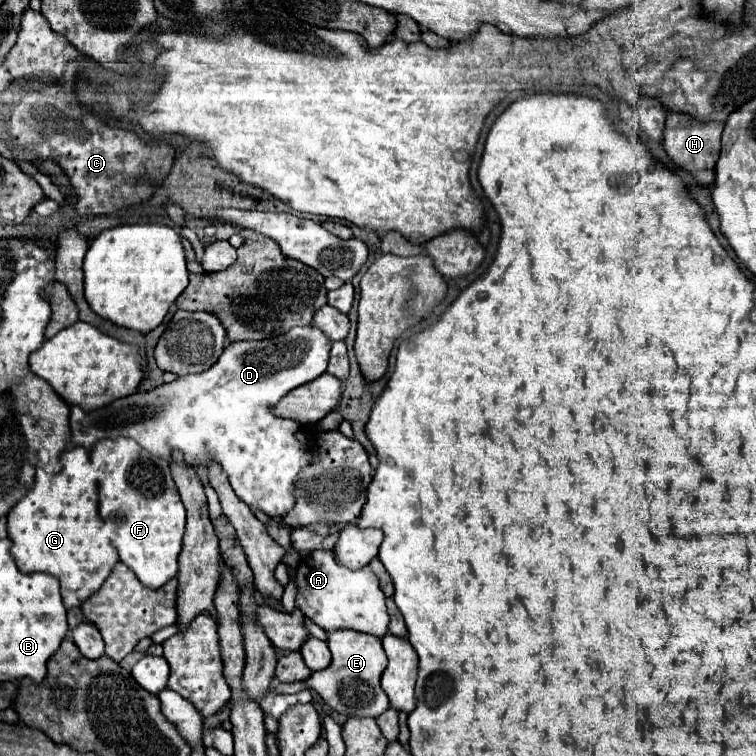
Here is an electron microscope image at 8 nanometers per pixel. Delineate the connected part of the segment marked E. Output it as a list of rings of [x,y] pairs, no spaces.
[[[334,630],[328,634],[328,648],[332,652],[332,664],[320,672],[314,672],[306,682],[278,684],[276,694],[292,694],[302,688],[316,690],[322,700],[336,712],[346,716],[372,716],[378,718],[390,708],[390,700],[380,686],[380,676],[386,668],[386,654],[382,642],[376,636],[360,634],[354,630]]]

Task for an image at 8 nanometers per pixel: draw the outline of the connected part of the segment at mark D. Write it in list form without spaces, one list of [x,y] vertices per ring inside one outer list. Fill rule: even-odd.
[[[298,326],[284,336],[260,340],[260,342],[234,342],[230,344],[220,360],[202,374],[180,376],[170,384],[162,384],[150,392],[136,392],[132,396],[120,398],[106,408],[84,412],[78,406],[70,410],[72,444],[90,448],[100,438],[126,436],[144,446],[150,454],[170,460],[172,450],[178,448],[184,454],[186,464],[206,466],[212,460],[222,466],[228,474],[230,484],[238,498],[242,498],[252,510],[260,508],[272,518],[280,518],[294,506],[294,482],[298,472],[316,458],[314,448],[306,448],[310,442],[296,440],[300,424],[294,420],[282,420],[272,414],[272,406],[286,396],[290,390],[318,378],[326,372],[332,340],[316,326]]]

